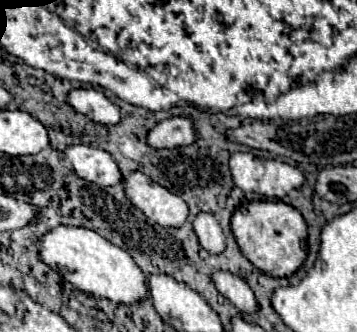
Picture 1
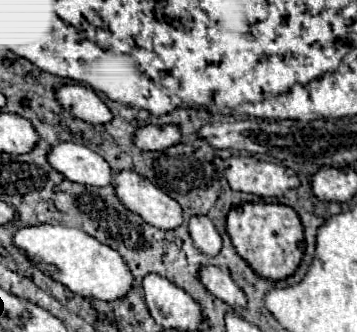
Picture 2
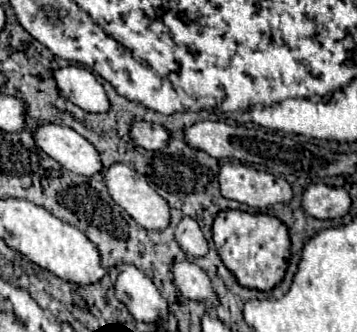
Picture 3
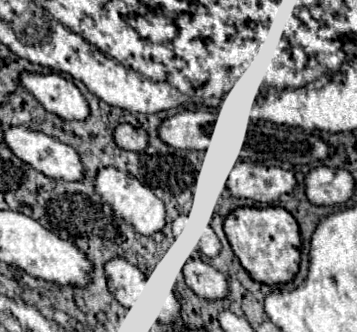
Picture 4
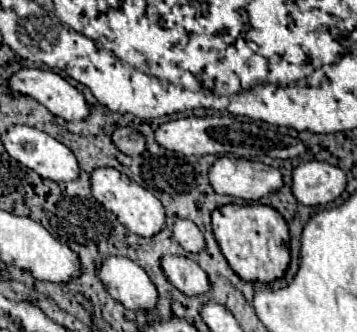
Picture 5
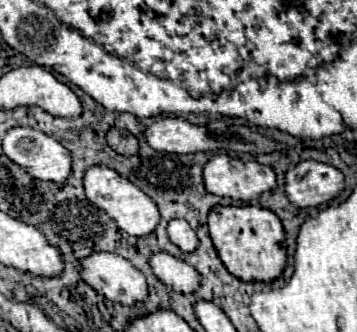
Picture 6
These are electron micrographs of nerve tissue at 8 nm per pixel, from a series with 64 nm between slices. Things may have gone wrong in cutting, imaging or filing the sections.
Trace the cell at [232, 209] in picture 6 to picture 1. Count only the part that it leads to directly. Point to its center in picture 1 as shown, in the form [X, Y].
[273, 235]

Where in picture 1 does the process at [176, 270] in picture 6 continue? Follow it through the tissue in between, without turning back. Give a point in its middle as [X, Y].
[230, 286]

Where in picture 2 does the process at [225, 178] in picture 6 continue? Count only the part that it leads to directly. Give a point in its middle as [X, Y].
[246, 175]

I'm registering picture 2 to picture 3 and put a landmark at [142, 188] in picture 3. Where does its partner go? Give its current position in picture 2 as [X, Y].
[145, 192]

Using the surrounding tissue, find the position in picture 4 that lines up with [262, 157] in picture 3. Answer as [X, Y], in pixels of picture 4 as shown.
[271, 151]

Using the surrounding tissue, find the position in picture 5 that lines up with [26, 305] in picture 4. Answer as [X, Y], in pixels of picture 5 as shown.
[34, 308]

